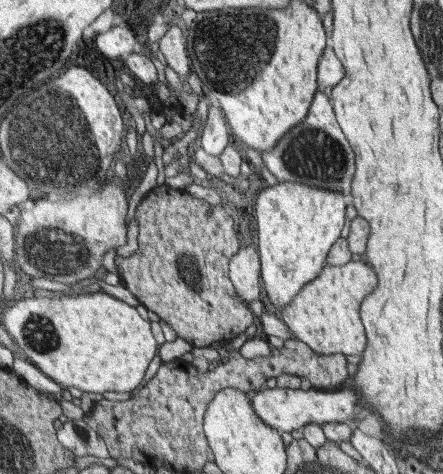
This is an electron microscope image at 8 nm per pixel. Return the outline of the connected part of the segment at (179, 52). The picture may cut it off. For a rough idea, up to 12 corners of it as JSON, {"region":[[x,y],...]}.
{"region":[[171,27],[155,44],[165,64],[186,79],[191,57],[180,27]]}

